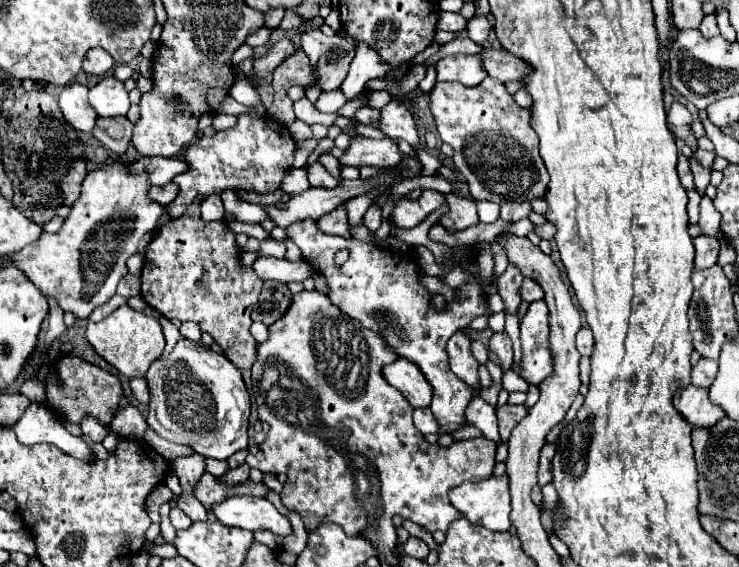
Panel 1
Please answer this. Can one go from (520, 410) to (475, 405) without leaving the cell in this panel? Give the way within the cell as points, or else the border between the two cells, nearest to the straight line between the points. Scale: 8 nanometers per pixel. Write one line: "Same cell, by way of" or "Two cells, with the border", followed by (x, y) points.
Two cells, with the border (497, 408), (496, 413), (499, 425), (498, 431), (501, 437), (501, 442)

